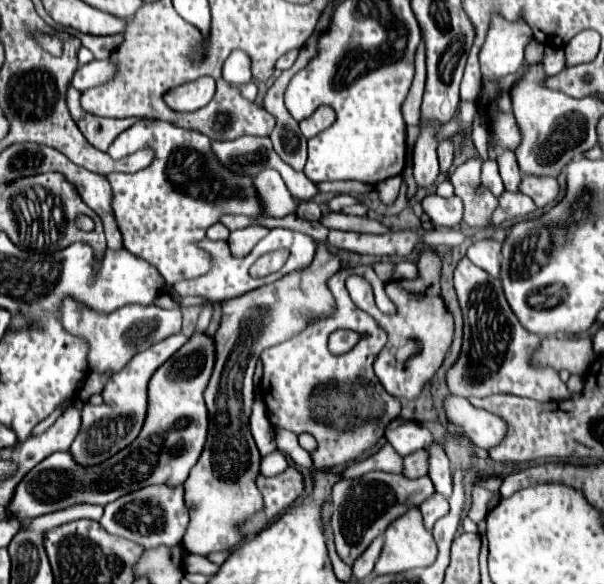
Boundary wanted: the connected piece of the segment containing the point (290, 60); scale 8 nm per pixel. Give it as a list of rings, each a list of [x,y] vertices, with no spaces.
[[[292,49],[290,53],[284,53],[284,55],[276,61],[276,71],[280,73],[280,71],[284,71],[284,69],[292,67],[292,65],[294,65],[294,61],[296,61],[296,57],[298,57],[298,49]]]

